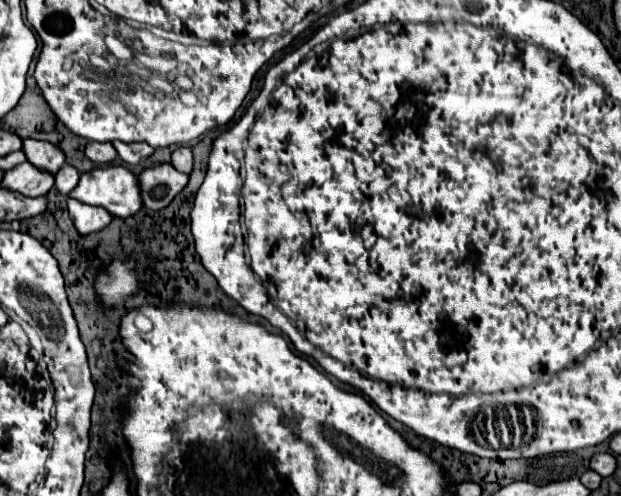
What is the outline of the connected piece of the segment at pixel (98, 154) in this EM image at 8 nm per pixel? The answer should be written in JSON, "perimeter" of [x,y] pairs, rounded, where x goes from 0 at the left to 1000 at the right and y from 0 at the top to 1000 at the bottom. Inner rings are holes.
{"perimeter":[[[142,288],[135,300],[135,313],[158,333],[180,329],[187,321],[187,300],[180,300],[180,288]]]}

